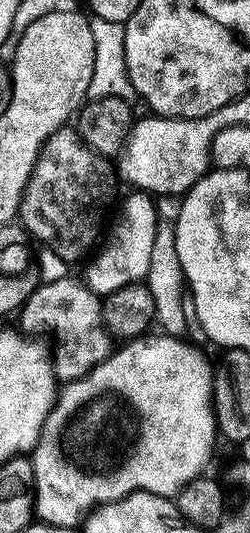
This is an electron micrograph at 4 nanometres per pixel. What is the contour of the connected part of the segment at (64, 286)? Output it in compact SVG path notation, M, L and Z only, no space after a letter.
M74 276L61 280L43 282L28 296L18 311L18 329L24 335L52 334L55 337L53 365L59 380L82 378L98 362L104 362L109 353L109 335L103 326L103 304L100 295L93 293L82 281Z

